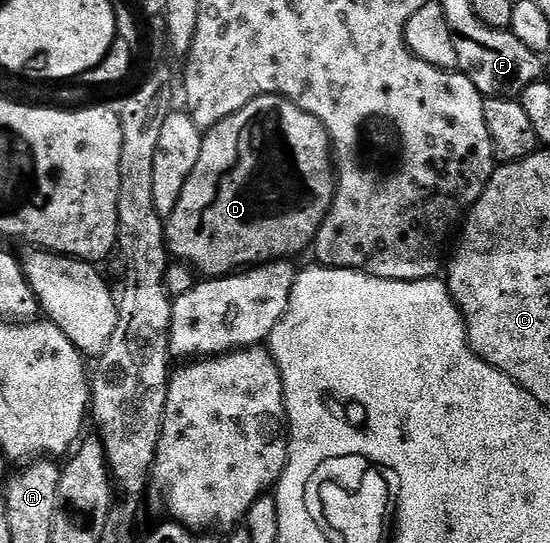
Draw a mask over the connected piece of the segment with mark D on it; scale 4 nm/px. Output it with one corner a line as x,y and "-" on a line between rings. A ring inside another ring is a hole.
259,96
254,98
254,102
242,106
242,110
230,114
230,118
207,129
202,142
202,154
198,157
198,166
194,166
194,174
190,174
190,178
186,178
186,187
182,190
182,198
178,198
178,206
174,206
174,214
170,214
166,218
164,238
169,253
177,261
183,262
195,270
201,277
231,276
233,272
247,270
258,264
296,258
292,256
298,255
303,248
311,249
316,235
320,233
322,222
328,217
328,212
332,208
334,197
336,197
336,174
332,158
332,143
322,122
318,122
318,118
306,114
306,110
302,110
284,96

